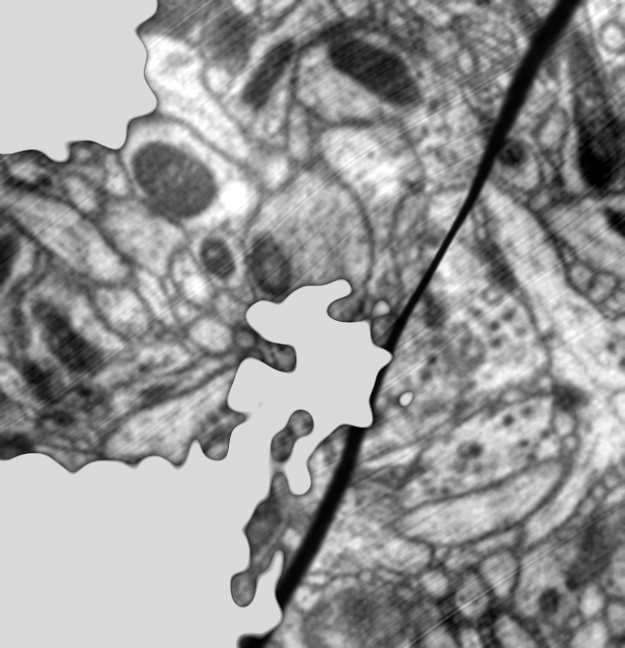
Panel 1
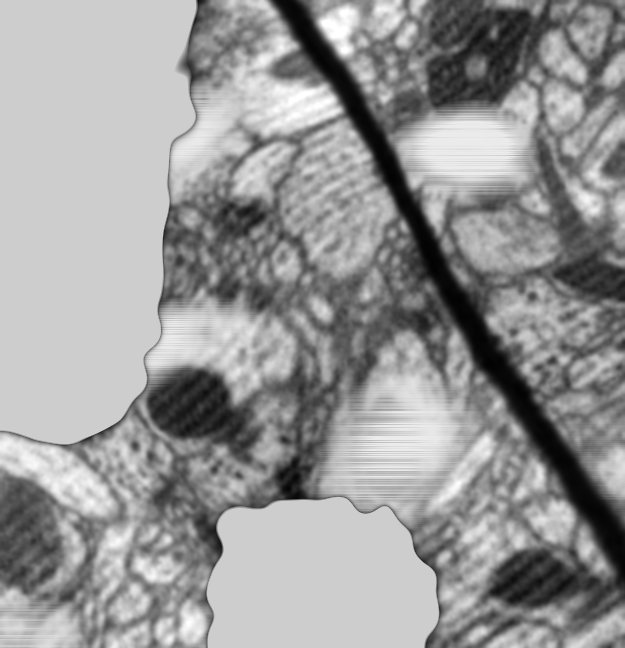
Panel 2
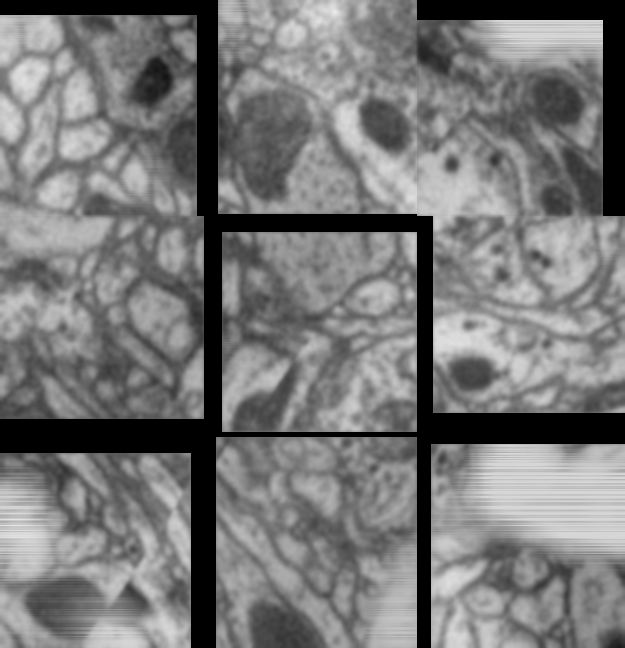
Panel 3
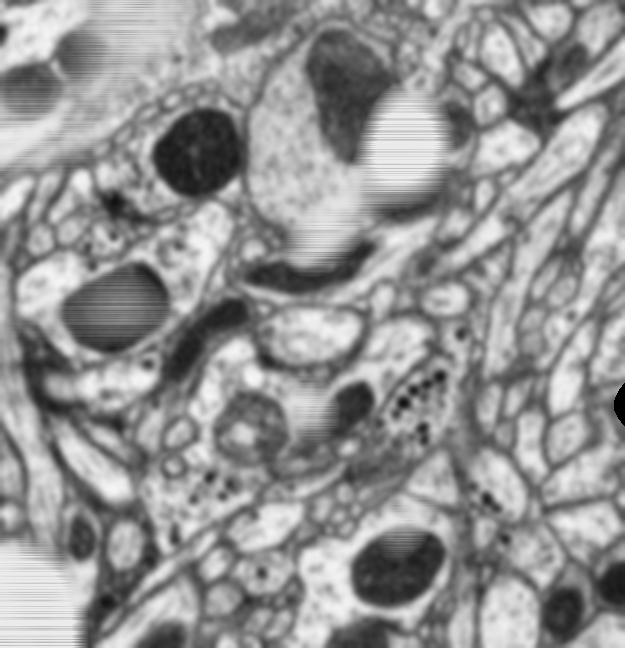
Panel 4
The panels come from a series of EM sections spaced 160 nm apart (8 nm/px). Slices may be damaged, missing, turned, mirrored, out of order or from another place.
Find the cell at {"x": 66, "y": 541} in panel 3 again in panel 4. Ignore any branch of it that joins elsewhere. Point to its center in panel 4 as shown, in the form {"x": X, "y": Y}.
{"x": 429, "y": 407}

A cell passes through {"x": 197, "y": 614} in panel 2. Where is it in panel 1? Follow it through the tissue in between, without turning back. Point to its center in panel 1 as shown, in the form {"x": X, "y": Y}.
{"x": 433, "y": 581}

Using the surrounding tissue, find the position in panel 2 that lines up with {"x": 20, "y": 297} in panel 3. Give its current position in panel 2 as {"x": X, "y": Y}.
{"x": 549, "y": 312}

